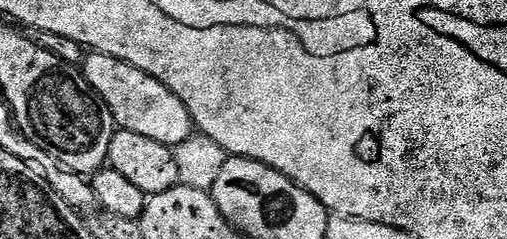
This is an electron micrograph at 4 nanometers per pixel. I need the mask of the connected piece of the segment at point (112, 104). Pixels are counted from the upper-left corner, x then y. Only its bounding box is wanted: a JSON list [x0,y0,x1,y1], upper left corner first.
[81,52,196,148]

